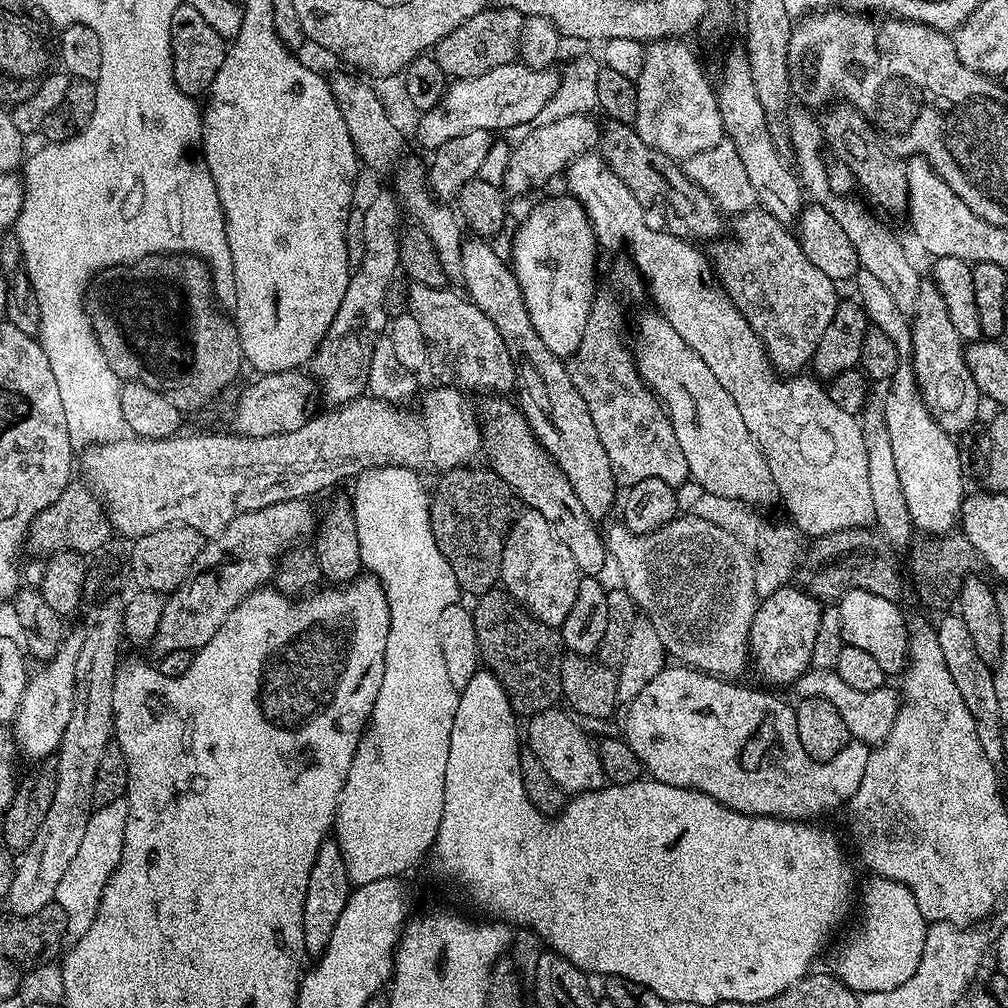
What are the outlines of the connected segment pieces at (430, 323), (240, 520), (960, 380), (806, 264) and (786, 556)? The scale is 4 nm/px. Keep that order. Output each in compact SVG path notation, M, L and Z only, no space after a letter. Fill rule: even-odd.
M412 282L407 285L407 311L418 322L422 329L422 338L426 338L428 351L427 371L432 371L432 376L437 385L449 388L458 388L471 394L481 388L484 394L508 394L508 391L517 387L516 367L510 358L510 350L506 350L506 342L502 342L502 334L494 327L494 322L474 306L467 295L451 292L451 287L435 288L422 286Z
M308 498L286 500L262 510L243 512L235 516L217 536L211 537L198 558L194 558L192 575L165 599L162 622L158 622L151 651L156 651L155 655L161 657L174 650L195 653L196 649L206 646L206 642L218 634L218 626L226 622L230 610L273 579L277 560L315 533L318 512L312 509L312 503Z
M931 278L921 279L918 286L917 308L910 317L910 323L912 325L910 363L916 375L916 385L920 387L926 410L930 410L930 414L938 422L938 426L942 426L942 430L946 430L954 438L959 437L961 432L977 423L979 416L976 415L980 412L982 397L974 382L974 374L970 374L970 366L966 366L965 341L961 340L958 330L954 330L954 325L950 322L950 313L946 310L946 302L942 302L942 294Z
M763 208L741 212L735 220L732 237L711 245L710 267L715 279L764 343L773 369L781 374L799 373L800 367L811 361L818 338L834 318L837 281L822 274L800 249L799 239Z
M701 491L700 496L696 497L691 513L702 518L703 521L713 522L714 525L720 526L727 533L734 534L738 542L753 549L762 548L762 562L770 568L758 566L755 570L755 590L759 599L769 597L777 589L785 587L791 580L790 576L795 575L800 561L803 559L804 538L798 527L790 522L785 522L778 526L770 520L764 520L761 512L757 507L746 503L744 500L723 498L721 495L710 494Z

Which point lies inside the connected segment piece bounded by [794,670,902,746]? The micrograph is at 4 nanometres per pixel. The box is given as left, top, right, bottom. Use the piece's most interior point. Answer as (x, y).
(868, 715)

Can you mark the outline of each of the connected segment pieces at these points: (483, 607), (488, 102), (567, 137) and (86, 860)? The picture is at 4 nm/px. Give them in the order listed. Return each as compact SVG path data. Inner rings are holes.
M499 587L479 593L475 600L476 605L471 605L470 611L474 618L474 634L478 634L483 667L492 672L494 678L498 678L498 682L502 682L502 690L506 690L513 712L517 717L531 718L537 712L545 712L548 708L557 707L562 700L562 674L560 673L562 641L559 631L534 619Z
M513 62L494 66L494 70L486 70L486 74L478 74L474 78L452 80L445 87L438 106L419 117L416 136L422 147L434 150L442 146L442 142L450 142L450 138L458 138L458 134L466 134L470 130L492 132L496 128L531 125L538 110L552 100L561 77L561 73L552 68L530 68L523 62Z
M584 113L558 118L555 122L536 124L520 140L511 147L503 189L507 195L522 194L532 186L538 186L550 181L554 176L560 175L567 169L576 157L593 151L598 145L601 125L593 119L594 116Z
M120 797L107 803L102 808L95 809L86 824L85 837L78 846L77 854L70 862L65 877L58 884L55 903L64 912L68 931L71 937L81 936L90 928L90 923L97 916L101 896L105 884L112 877L114 870L121 861L122 843L125 842L126 818L129 816L127 799Z

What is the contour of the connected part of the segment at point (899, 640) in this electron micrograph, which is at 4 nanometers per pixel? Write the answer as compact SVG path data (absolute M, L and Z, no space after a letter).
M861 588L850 590L838 601L845 644L866 650L866 654L871 654L878 661L878 666L882 666L884 675L888 678L899 677L908 667L910 624L907 619L904 621L904 612L898 605L896 600L887 600Z

